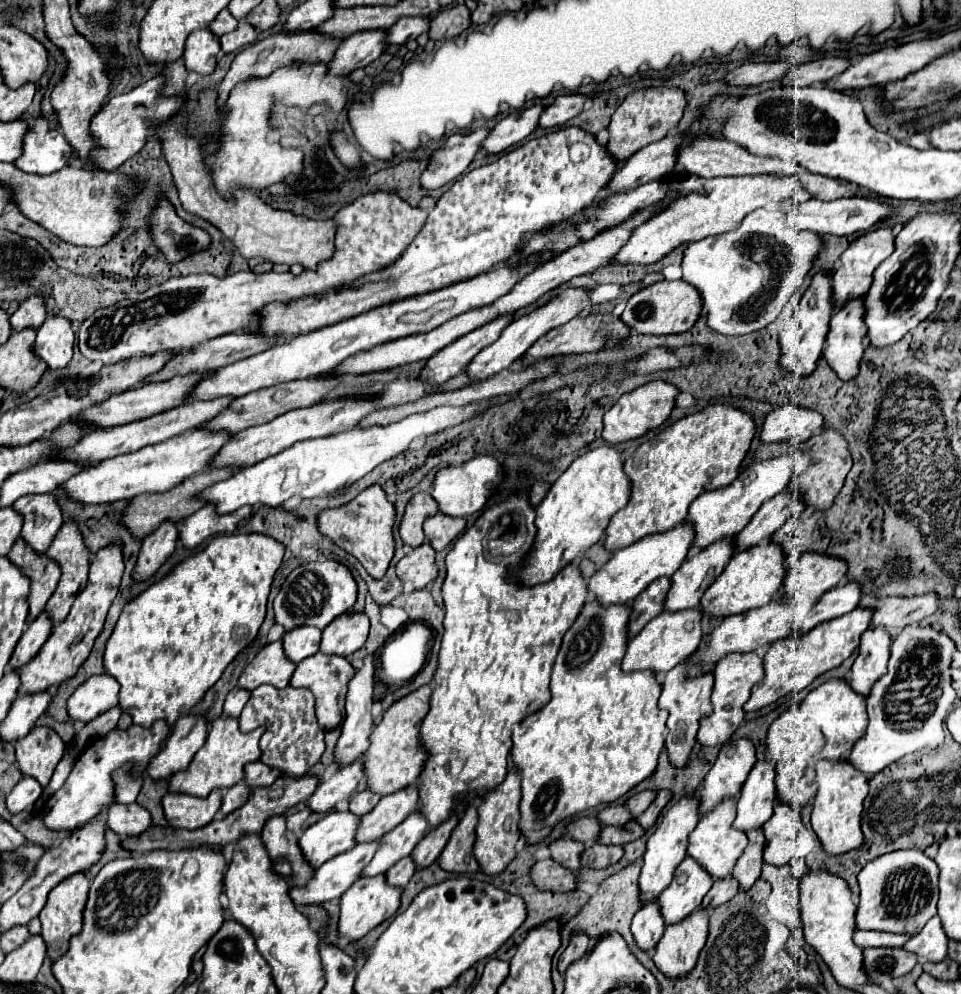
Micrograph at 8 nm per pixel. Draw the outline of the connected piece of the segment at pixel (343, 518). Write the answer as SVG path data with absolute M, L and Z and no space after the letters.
M369 486L349 504L333 510L323 510L319 514L321 534L331 538L345 552L353 554L363 564L363 568L371 578L383 578L395 556L393 524L395 524L395 506L385 498L381 486Z

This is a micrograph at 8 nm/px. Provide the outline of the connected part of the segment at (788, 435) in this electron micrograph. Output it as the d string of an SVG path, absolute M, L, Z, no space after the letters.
M785 404L781 408L775 408L765 418L759 440L761 444L777 444L785 440L801 444L809 440L819 428L821 428L821 414L811 410L801 410L793 404Z

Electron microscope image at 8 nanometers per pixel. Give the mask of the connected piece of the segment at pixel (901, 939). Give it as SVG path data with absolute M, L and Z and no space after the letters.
M855 932L855 944L859 948L893 948L893 946L903 946L909 936L901 936L901 934L889 934L889 932Z

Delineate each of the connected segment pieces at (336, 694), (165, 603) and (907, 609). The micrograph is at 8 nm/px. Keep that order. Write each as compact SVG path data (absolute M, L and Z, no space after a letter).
M313 654L305 658L301 664L297 664L293 676L291 676L291 686L293 688L307 688L315 696L315 716L317 722L323 730L333 730L339 728L345 720L345 694L349 680L355 676L355 668L349 664L347 658L343 656L329 656L329 654Z
M263 534L215 536L201 552L185 558L171 574L149 586L123 608L107 640L105 672L121 684L119 706L133 718L133 724L149 728L155 720L163 718L169 726L175 726L181 708L191 710L201 702L205 692L221 678L235 656L255 640L265 620L271 582L281 560L281 544Z
M935 594L911 596L911 598L873 598L861 596L859 608L871 608L873 618L869 628L905 628L913 622L921 622L925 616L933 614L939 606Z

